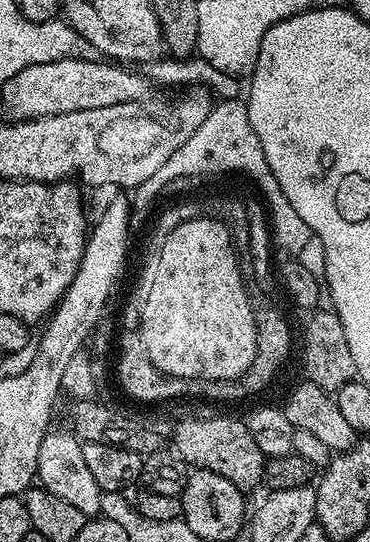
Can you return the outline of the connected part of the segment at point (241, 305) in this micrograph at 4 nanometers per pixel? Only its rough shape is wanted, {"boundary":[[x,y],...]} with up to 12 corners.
{"boundary":[[225,223],[171,236],[144,315],[171,378],[234,382],[257,328]]}

